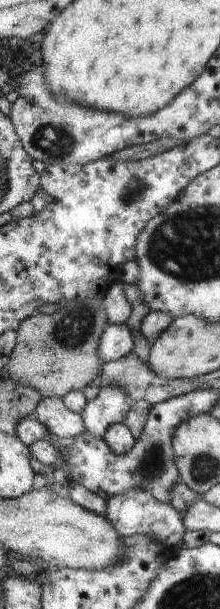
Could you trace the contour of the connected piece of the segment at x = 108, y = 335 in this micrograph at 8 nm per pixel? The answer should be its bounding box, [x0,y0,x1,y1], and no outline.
[96,324,134,362]

